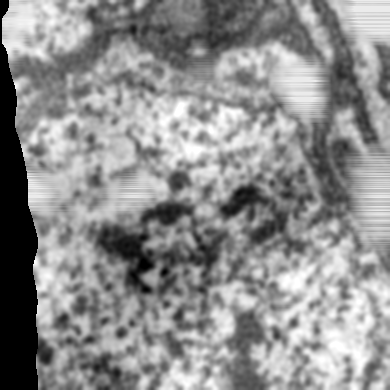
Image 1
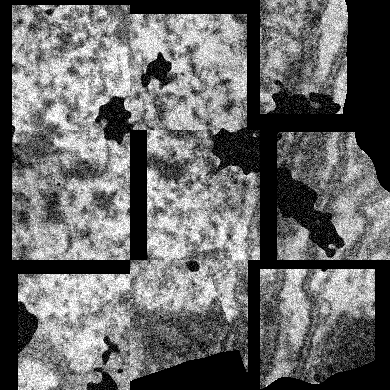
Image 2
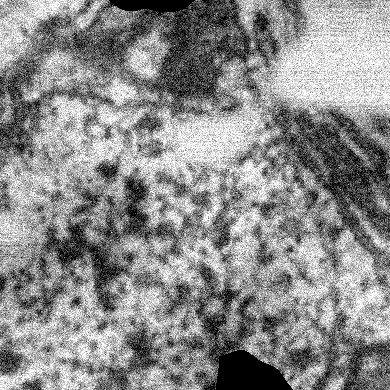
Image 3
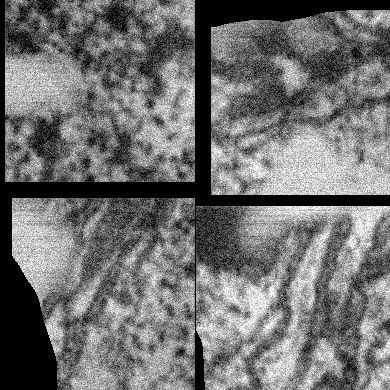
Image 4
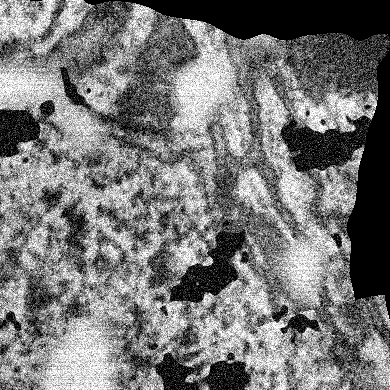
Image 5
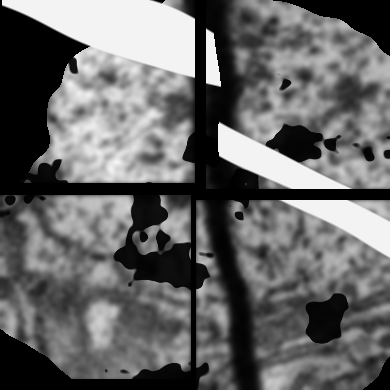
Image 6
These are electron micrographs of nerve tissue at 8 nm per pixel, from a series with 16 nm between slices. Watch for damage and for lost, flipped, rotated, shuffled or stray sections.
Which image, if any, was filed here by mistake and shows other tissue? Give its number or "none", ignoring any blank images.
none

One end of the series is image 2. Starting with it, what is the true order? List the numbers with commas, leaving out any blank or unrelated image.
2, 1, 4, 6, 3, 5

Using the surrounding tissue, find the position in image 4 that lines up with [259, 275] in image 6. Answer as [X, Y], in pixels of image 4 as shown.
[176, 248]

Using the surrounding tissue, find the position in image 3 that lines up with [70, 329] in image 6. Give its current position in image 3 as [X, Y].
[126, 31]

